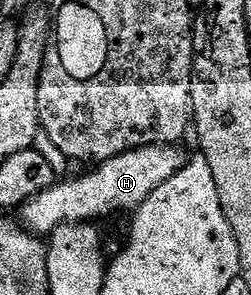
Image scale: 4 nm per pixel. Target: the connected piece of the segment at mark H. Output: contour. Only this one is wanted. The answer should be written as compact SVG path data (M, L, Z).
M175 144L142 146L103 161L89 176L80 176L77 180L61 179L42 194L24 201L22 223L30 232L51 234L55 228L75 222L99 221L99 216L110 215L112 208L116 212L123 208L138 209L154 194L154 190L158 190L158 186L184 168L186 155L182 149Z

